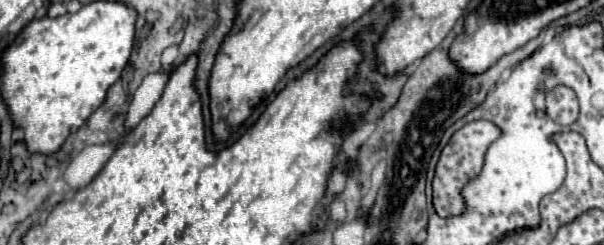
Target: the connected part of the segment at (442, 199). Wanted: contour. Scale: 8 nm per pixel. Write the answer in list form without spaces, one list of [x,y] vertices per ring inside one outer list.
[[[479,120],[479,122],[469,122],[465,124],[461,130],[457,130],[449,144],[443,148],[443,154],[437,162],[437,170],[435,170],[435,178],[433,178],[433,206],[437,210],[439,216],[447,218],[447,216],[455,216],[461,214],[465,210],[463,198],[461,198],[461,188],[465,186],[467,180],[475,178],[481,168],[483,168],[483,156],[489,148],[489,144],[499,136],[499,128],[491,122]]]

